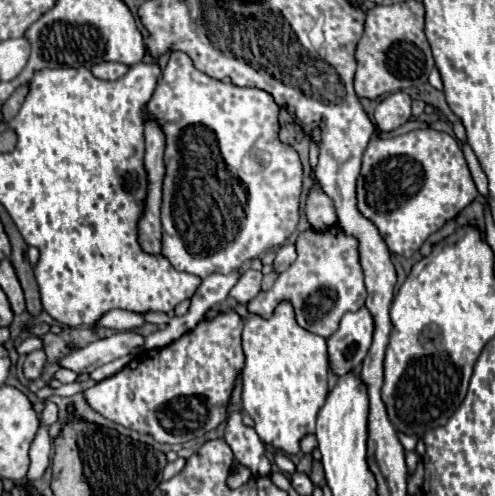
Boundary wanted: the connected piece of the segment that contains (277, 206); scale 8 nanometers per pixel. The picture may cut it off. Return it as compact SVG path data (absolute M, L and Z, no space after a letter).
M172 52L168 66L162 72L162 78L158 82L158 88L152 96L152 100L146 106L148 116L160 116L164 120L164 132L168 132L166 140L166 178L162 188L162 254L170 260L170 264L176 270L196 274L200 278L206 278L214 272L228 274L232 270L242 268L248 260L264 254L266 250L280 248L290 234L294 232L298 224L298 202L300 202L300 190L302 190L302 164L296 154L296 150L284 142L278 140L278 104L268 96L268 92L260 92L256 88L236 88L234 84L224 84L220 80L214 80L206 76L204 72L196 70L192 60L184 52Z

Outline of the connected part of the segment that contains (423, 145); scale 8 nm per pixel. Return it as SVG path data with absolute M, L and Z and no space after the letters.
M422 128L394 138L374 136L364 152L362 174L358 178L358 208L368 220L374 222L392 254L410 258L414 252L420 250L430 234L438 232L448 220L456 218L460 210L464 210L476 196L478 190L468 172L464 154L456 138L446 132Z

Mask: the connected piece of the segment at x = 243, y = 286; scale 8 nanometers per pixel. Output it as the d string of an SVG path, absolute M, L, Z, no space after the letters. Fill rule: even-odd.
M246 270L242 274L242 278L238 280L238 284L232 288L230 296L236 298L238 302L246 304L252 298L256 298L256 294L262 290L260 282L262 282L262 272L258 272L258 270Z

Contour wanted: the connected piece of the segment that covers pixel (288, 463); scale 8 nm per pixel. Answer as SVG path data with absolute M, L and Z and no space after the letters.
M282 453L276 454L274 460L278 468L282 470L281 472L286 474L292 474L295 472L296 470L295 464L286 455Z

